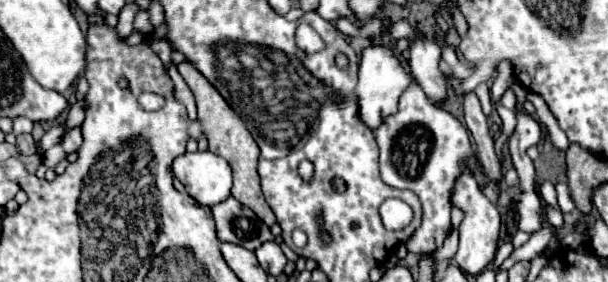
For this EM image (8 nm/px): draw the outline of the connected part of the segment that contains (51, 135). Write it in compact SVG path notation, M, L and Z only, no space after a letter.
M66 124L52 126L52 128L50 128L42 138L40 138L40 142L38 142L38 152L44 154L48 148L52 148L54 144L58 144L60 138L62 138L62 134L64 134L64 128L66 128Z

